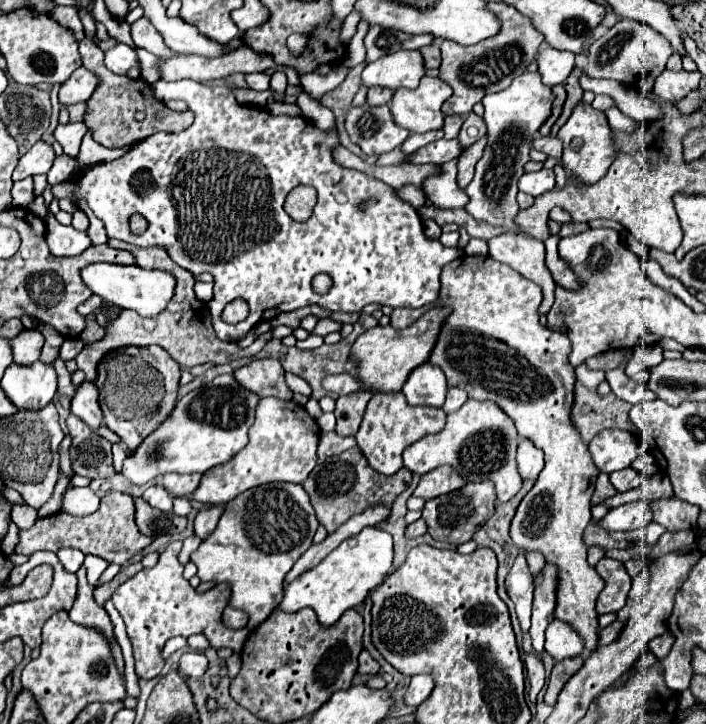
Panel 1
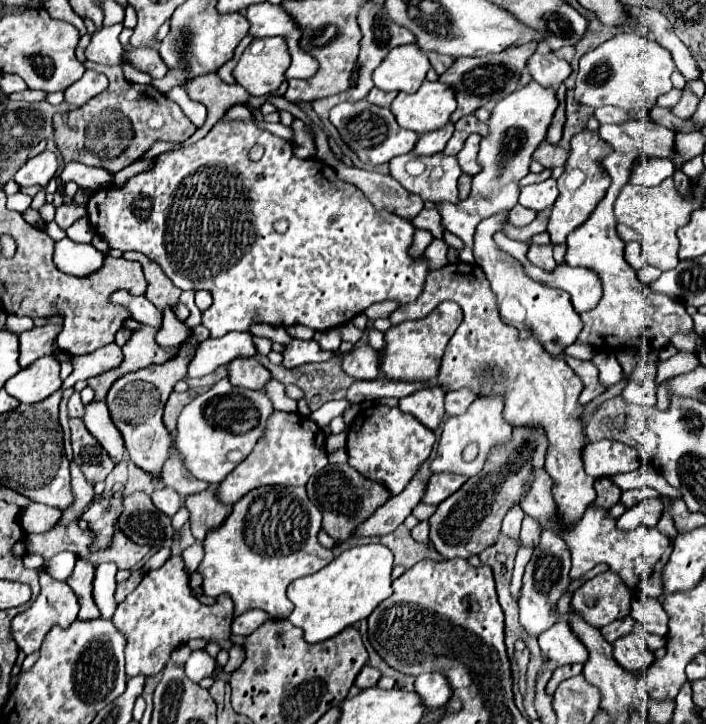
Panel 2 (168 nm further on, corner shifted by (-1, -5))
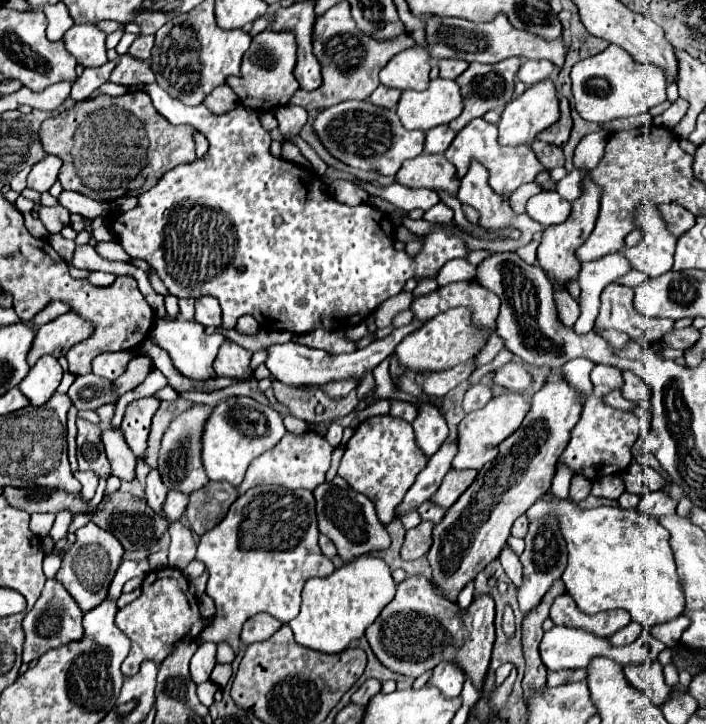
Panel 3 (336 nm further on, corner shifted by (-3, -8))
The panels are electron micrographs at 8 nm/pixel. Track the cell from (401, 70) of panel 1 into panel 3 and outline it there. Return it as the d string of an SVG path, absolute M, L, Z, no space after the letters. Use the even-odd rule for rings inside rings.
M411 47L395 55L379 73L379 79L387 87L423 91L429 83L429 53L423 47Z

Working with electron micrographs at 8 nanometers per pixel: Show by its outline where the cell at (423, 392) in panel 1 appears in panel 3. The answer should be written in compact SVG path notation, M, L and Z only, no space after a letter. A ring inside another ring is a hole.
M433 405L419 407L419 415L413 421L413 429L415 429L415 443L421 449L421 453L425 453L425 457L437 453L437 449L443 445L449 433L443 415Z

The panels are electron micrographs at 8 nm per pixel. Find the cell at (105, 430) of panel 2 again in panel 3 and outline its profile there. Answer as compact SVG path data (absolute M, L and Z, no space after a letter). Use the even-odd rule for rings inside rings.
M103 429L103 443L107 449L107 459L111 463L111 475L115 475L123 481L133 481L137 457L133 455L129 445L125 443L121 431Z

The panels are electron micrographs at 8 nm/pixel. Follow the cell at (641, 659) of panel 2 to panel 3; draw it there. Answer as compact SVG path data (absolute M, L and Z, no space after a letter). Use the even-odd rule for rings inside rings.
M653 661L653 665L639 665L635 669L623 669L629 685L645 693L645 697L655 705L661 707L671 699L671 687L665 683L663 671L659 661Z

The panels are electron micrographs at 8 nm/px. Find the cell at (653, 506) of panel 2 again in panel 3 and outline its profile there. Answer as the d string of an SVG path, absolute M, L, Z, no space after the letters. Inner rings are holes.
M653 491L653 493L647 493L641 503L639 503L639 509L643 513L649 513L653 515L655 519L661 517L661 515L673 515L675 513L675 507L677 507L677 499L673 499L671 495L663 493L663 491Z

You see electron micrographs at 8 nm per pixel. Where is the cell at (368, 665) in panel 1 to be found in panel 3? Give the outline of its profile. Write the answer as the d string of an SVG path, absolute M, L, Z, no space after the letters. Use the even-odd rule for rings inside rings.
M367 679L353 695L351 695L351 701L355 703L355 705L367 705L377 693L381 691L381 681L377 681L377 679Z

